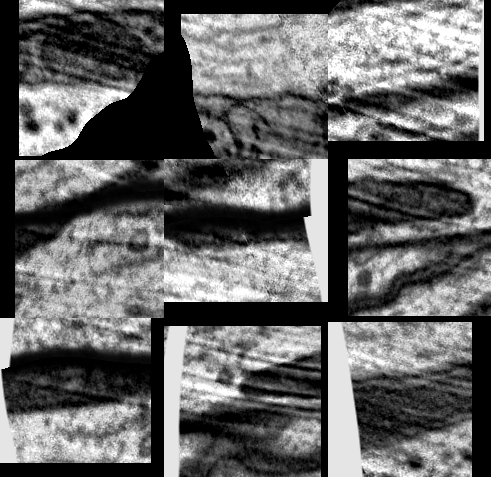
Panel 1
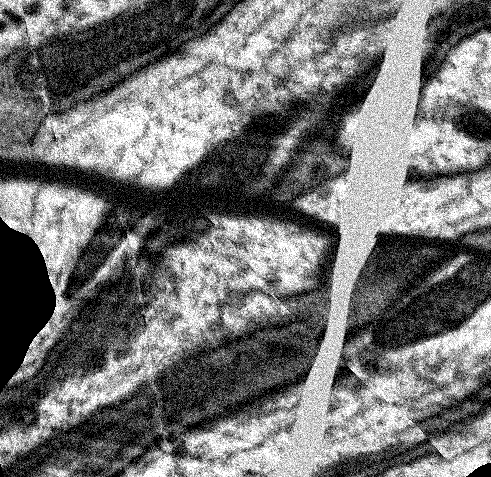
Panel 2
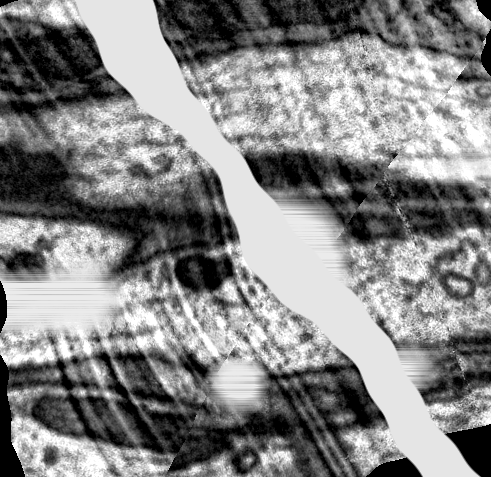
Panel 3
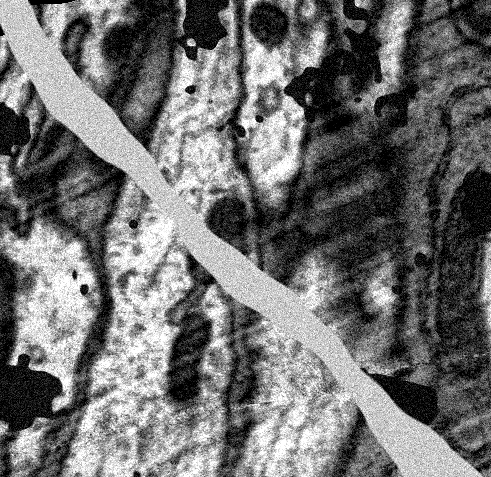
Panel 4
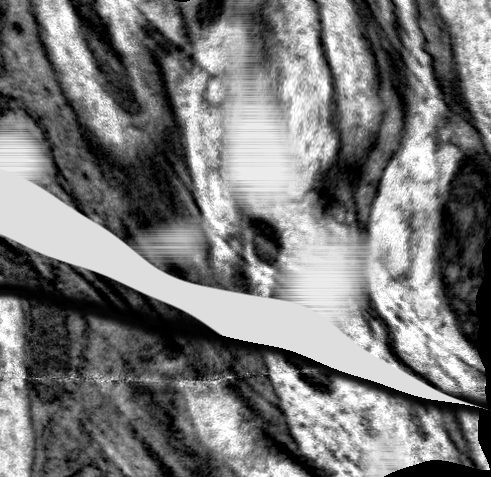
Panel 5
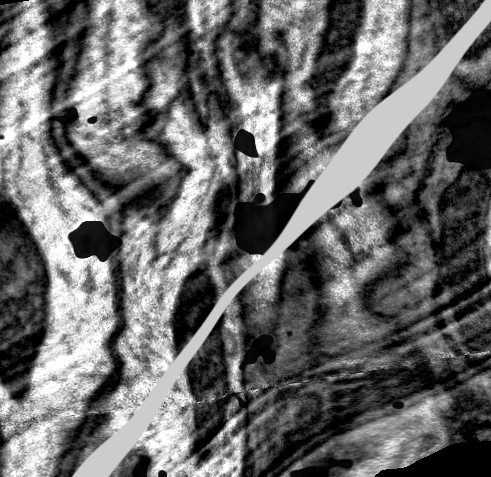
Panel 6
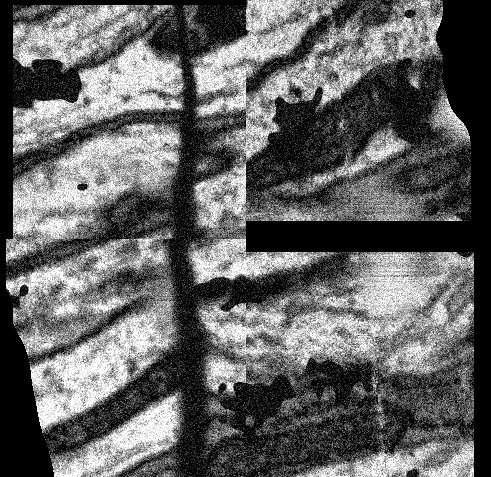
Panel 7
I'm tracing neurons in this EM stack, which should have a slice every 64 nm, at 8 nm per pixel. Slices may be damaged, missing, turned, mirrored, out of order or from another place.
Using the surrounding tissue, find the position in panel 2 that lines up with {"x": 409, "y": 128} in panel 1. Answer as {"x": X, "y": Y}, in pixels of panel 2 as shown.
{"x": 205, "y": 378}

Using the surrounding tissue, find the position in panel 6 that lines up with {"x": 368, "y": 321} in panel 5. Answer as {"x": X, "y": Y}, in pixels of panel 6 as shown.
{"x": 126, "y": 330}

